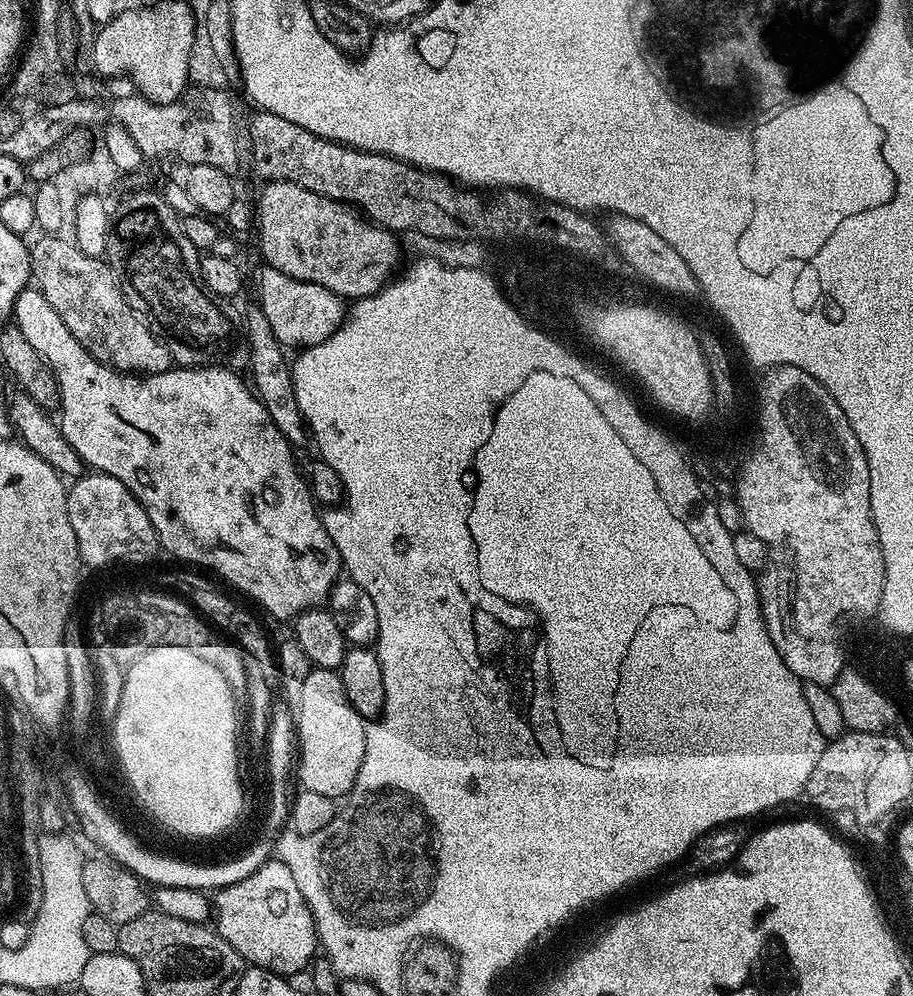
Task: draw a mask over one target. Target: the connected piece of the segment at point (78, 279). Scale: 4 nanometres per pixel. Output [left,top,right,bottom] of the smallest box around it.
[31,234,172,374]

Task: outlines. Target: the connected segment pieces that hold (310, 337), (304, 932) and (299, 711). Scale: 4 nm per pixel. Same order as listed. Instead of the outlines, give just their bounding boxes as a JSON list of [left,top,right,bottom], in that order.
[[258,266,346,350],[215,858,318,978],[294,667,366,798]]

